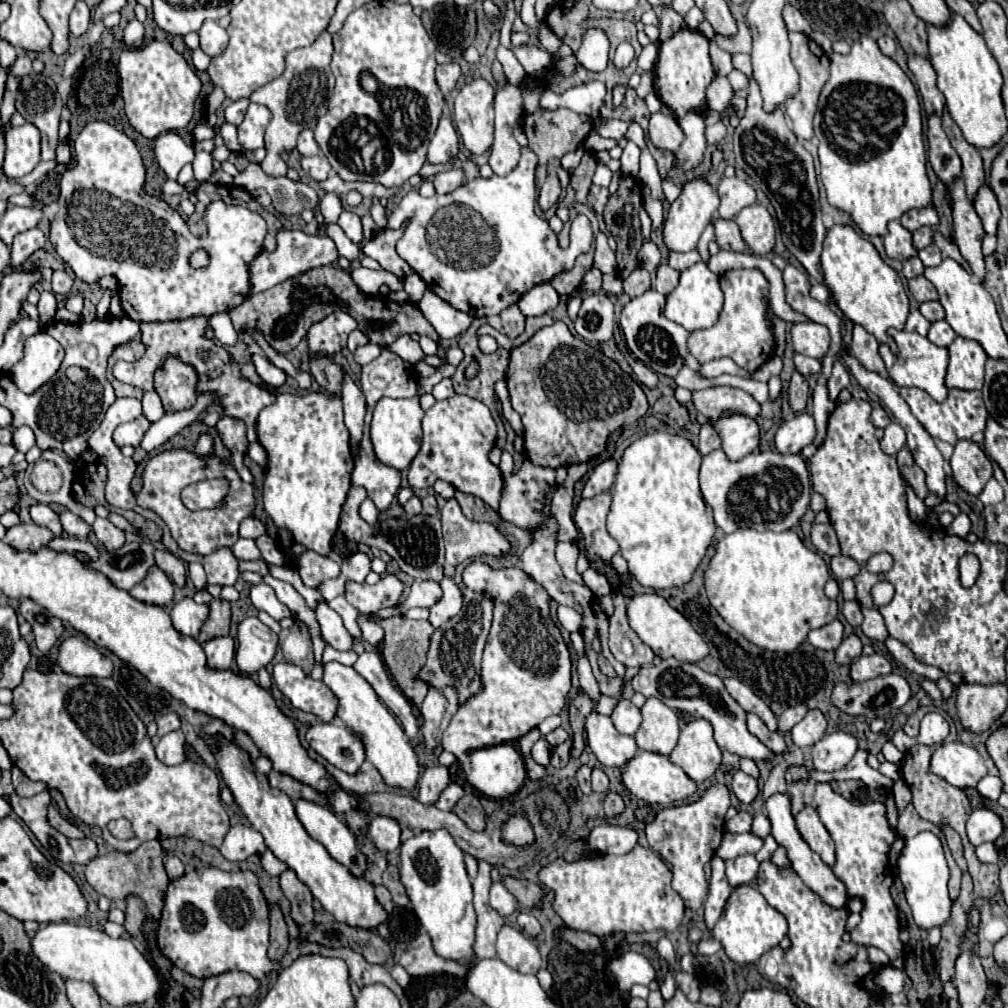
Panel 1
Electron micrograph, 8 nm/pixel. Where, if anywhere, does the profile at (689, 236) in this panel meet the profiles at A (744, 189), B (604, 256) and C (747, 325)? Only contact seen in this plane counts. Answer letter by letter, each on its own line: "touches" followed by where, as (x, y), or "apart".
A: touches (719, 201)
B: apart
C: apart

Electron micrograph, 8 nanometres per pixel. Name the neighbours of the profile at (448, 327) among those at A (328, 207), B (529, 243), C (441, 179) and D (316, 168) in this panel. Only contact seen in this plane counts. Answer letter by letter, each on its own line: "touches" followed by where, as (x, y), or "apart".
A: apart
B: touches (449, 303)
C: apart
D: apart

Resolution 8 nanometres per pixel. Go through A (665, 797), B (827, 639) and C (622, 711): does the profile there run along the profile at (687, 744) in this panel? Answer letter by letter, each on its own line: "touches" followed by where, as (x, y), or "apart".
A: touches (681, 768)
B: apart
C: apart

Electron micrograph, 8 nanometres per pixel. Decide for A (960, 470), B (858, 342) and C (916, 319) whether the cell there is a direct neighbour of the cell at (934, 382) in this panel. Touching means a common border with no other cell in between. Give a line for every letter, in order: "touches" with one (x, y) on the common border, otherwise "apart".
A: apart
B: touches (882, 359)
C: touches (915, 331)

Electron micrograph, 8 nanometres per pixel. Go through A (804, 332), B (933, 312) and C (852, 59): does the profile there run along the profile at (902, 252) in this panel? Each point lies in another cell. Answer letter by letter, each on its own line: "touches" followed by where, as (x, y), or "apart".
A: apart
B: apart
C: touches (889, 222)

